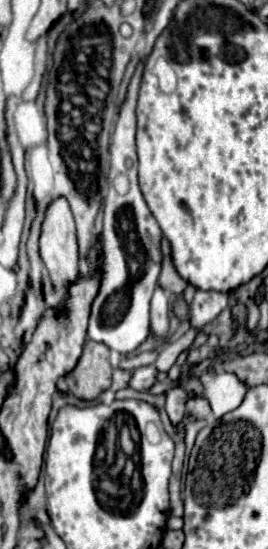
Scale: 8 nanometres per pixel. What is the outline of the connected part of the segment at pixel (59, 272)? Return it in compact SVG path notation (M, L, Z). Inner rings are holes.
M58 196L46 208L46 216L44 216L44 222L42 222L42 228L40 228L40 256L42 256L42 260L44 260L46 268L48 268L52 286L56 288L56 294L60 298L64 298L66 286L70 282L74 282L80 274L88 272L88 264L78 254L74 218L72 218L72 212L70 212L70 206L68 206L66 198Z

